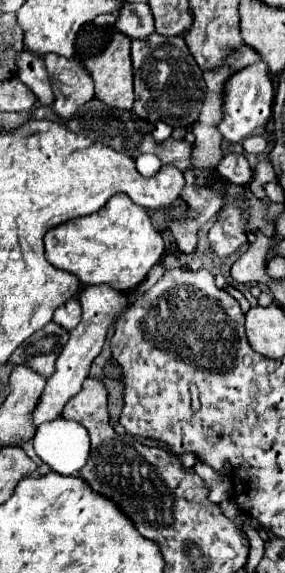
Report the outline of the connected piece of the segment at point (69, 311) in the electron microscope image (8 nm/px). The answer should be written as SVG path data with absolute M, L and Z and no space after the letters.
M70 299L68 303L64 303L64 307L58 307L54 311L52 321L58 323L60 327L64 327L66 331L72 331L80 323L80 303L78 303L78 299Z

